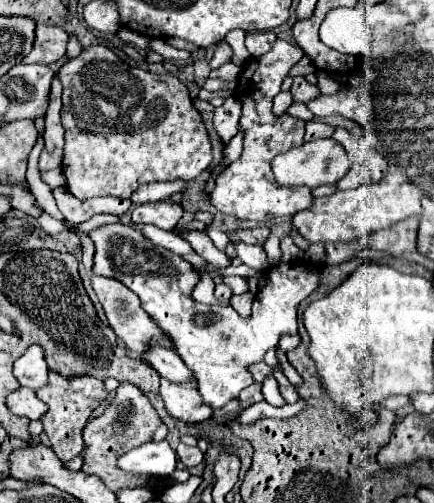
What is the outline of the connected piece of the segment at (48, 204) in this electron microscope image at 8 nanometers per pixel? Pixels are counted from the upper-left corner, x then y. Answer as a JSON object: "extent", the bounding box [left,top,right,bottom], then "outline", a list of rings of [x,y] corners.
{"extent":[26,135,66,221],"outline":[[[39,135],[28,158],[28,175],[26,175],[26,179],[28,179],[28,183],[30,183],[30,189],[32,189],[32,193],[34,193],[34,197],[36,197],[36,201],[42,205],[42,209],[44,209],[48,215],[52,215],[54,219],[58,219],[58,221],[66,221],[64,215],[62,215],[62,213],[58,211],[58,207],[56,207],[52,189],[40,179],[38,161],[43,148],[44,138],[43,135]]]}

